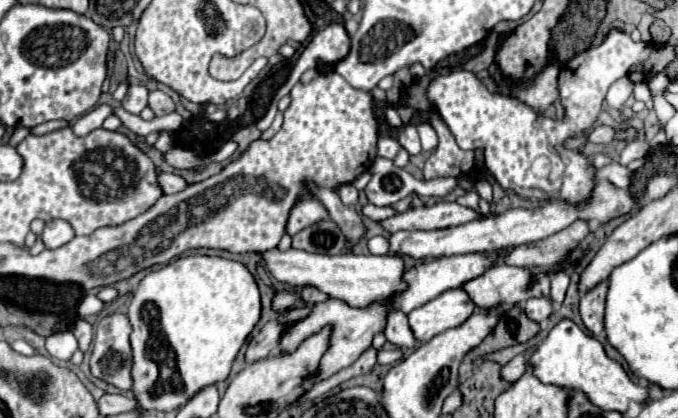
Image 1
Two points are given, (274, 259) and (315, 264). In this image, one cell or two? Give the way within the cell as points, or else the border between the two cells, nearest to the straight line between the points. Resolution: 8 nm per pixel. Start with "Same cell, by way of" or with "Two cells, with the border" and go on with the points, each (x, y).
Same cell, by way of (275, 258)

